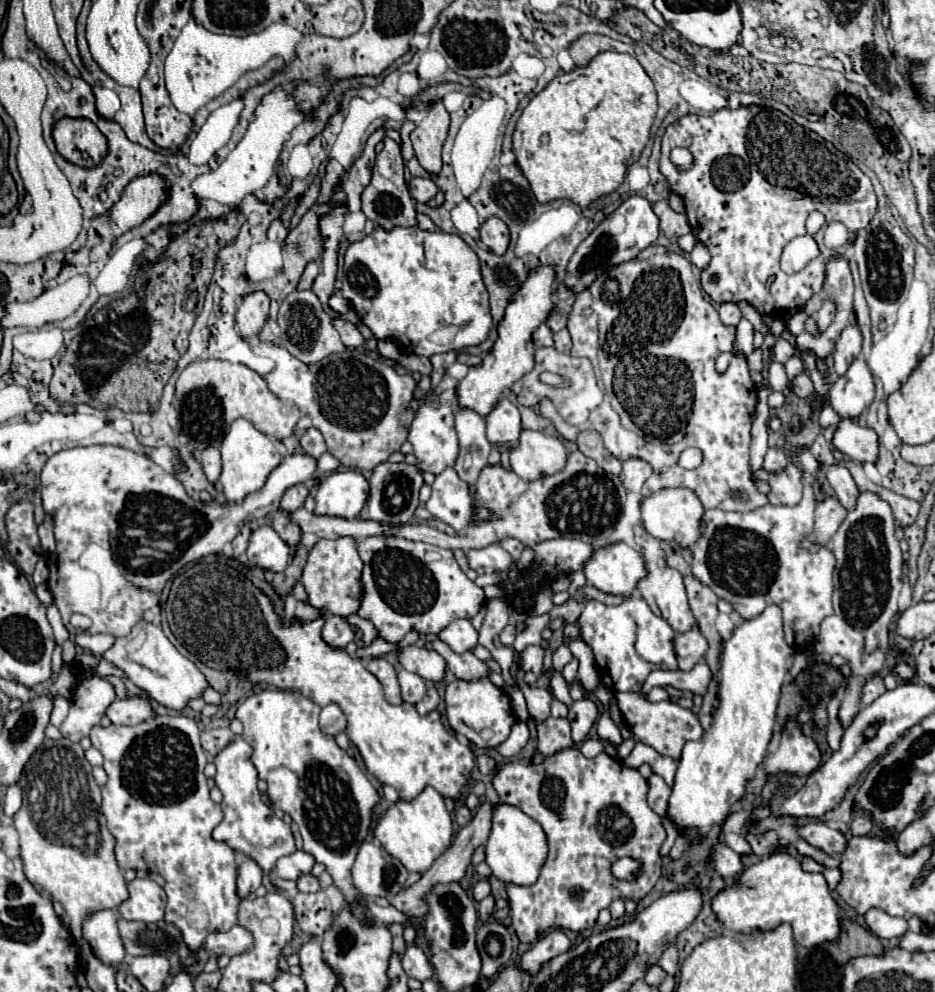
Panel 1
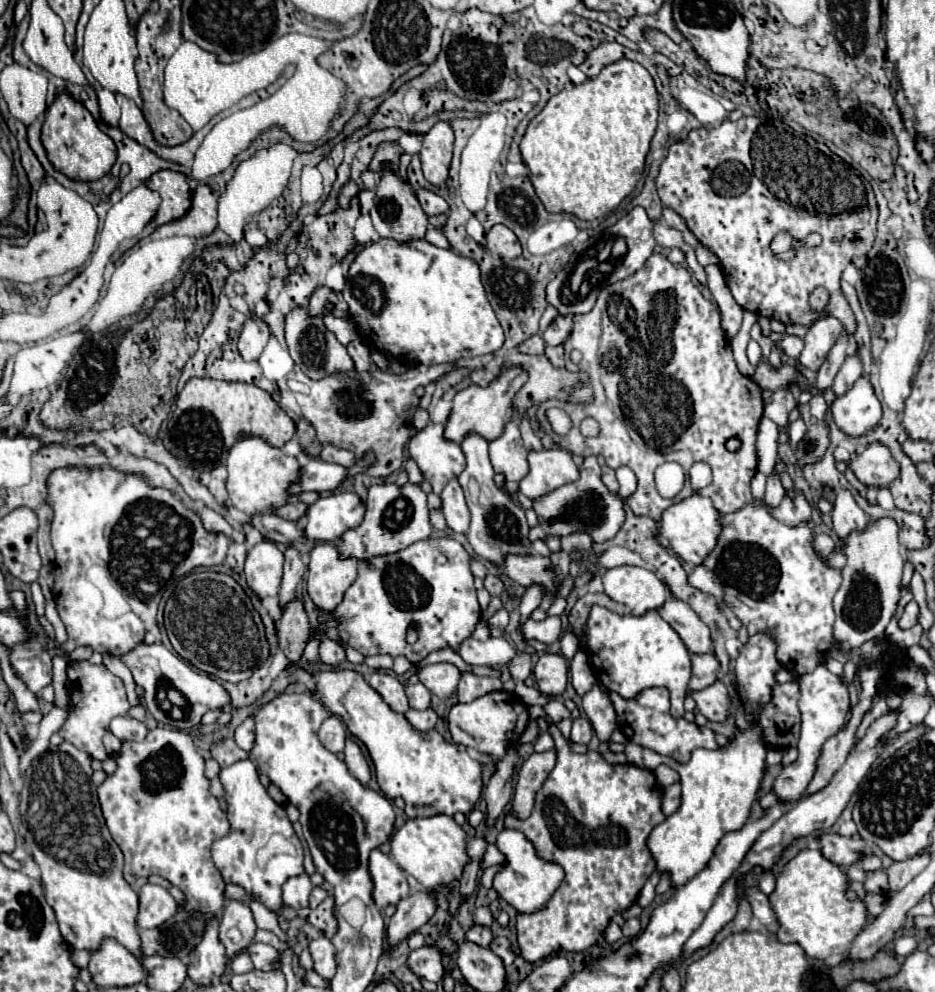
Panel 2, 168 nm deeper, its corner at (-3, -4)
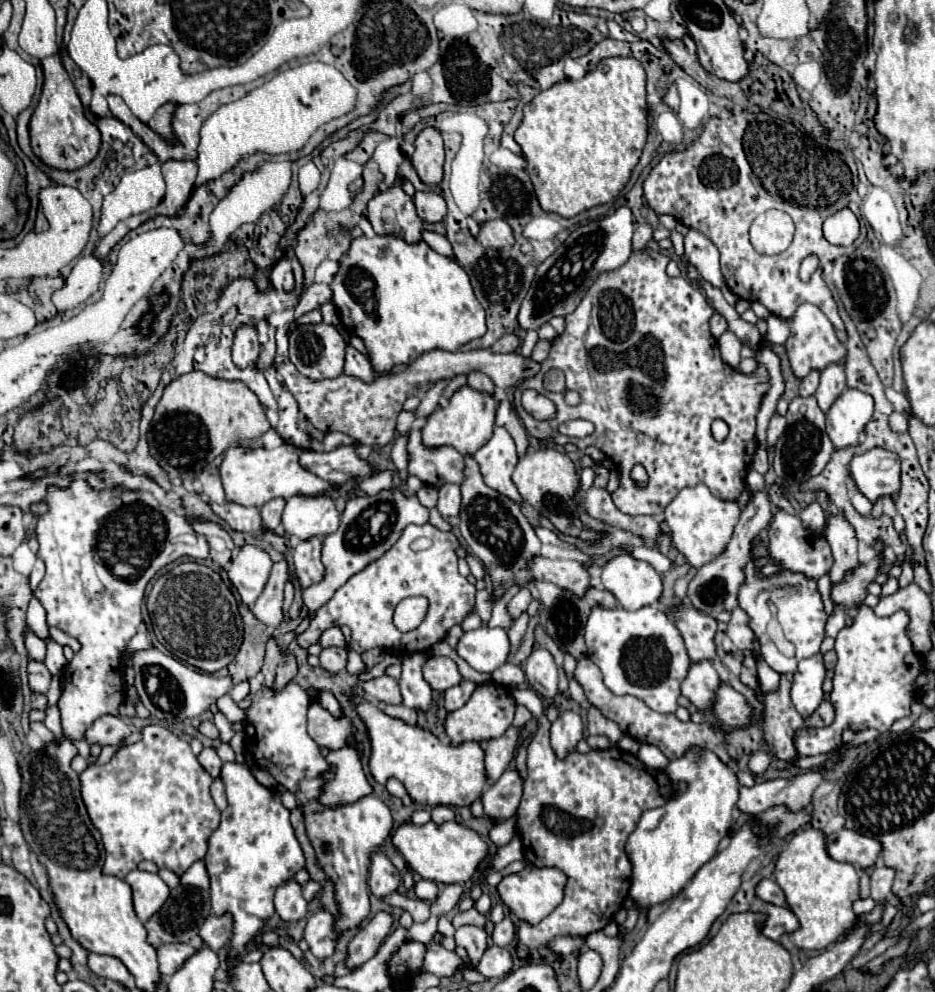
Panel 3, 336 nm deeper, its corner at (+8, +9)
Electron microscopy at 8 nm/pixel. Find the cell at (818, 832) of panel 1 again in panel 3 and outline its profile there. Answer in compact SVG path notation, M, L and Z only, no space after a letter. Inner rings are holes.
M840 829L826 835L828 855L836 861L846 861L858 869L868 869L878 861L880 843L852 829Z

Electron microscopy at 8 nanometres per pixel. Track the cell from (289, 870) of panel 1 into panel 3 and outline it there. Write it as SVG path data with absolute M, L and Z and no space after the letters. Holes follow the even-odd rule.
M288 879L276 889L274 907L284 921L300 921L306 915L306 899L302 897L302 887L294 879Z

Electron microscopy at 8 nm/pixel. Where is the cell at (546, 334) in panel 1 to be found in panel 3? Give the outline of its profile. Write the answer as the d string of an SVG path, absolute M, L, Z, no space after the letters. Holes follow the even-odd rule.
M510 333L510 335L504 335L504 337L500 337L490 349L494 351L494 353L508 353L508 351L514 351L516 347L520 345L520 339L518 339L518 335L514 335L514 333Z

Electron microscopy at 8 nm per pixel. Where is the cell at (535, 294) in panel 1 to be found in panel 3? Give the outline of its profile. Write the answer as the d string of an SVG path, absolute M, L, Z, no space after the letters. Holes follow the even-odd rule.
M464 385L450 397L448 407L444 407L442 411L434 411L428 417L422 429L424 445L428 447L452 445L460 453L474 453L476 449L480 449L480 445L484 445L484 441L488 441L488 437L492 437L494 413L496 413L496 401L490 393L482 393Z

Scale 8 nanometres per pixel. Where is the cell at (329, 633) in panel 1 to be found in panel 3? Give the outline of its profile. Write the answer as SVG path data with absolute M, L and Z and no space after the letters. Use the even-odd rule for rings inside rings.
M324 647L320 651L320 665L330 673L346 669L346 651L342 647Z

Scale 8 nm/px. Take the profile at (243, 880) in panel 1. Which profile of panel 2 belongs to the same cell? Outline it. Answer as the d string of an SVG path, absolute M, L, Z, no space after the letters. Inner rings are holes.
M235 900L229 902L219 922L219 940L223 942L227 956L233 958L235 954L243 952L253 942L255 930L257 926L253 922L249 906Z

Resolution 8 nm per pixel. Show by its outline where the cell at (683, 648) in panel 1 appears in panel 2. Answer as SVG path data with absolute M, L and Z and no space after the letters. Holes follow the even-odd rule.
M693 654L691 662L693 662L693 676L689 682L689 690L703 690L717 680L719 662L715 654L701 654L701 656Z

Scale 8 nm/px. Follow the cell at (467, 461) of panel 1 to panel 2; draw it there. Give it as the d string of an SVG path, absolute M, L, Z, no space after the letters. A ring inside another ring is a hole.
M469 434L463 444L463 454L467 458L467 468L459 476L459 484L465 492L465 500L471 512L471 526L467 532L469 544L473 546L475 554L483 560L493 562L495 566L503 564L503 558L507 554L519 554L519 556L529 556L533 554L533 544L529 540L529 524L525 518L525 510L511 502L511 498L495 484L495 472L489 462L489 452L487 452L487 440Z

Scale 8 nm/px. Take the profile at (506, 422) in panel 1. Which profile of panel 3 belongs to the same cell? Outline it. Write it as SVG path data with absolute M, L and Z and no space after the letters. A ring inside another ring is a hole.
M494 427L494 435L474 453L474 457L480 461L480 473L484 473L484 481L488 481L492 489L512 497L516 503L522 501L516 485L510 479L518 453L510 433L504 427Z

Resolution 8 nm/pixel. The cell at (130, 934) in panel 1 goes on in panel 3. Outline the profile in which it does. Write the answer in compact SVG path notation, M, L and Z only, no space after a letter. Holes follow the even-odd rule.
M176 887L172 889L168 901L162 905L162 909L152 915L144 927L148 931L148 943L150 945L164 945L164 943L190 943L192 937L198 935L200 925L204 923L204 917L210 915L210 893L198 887Z

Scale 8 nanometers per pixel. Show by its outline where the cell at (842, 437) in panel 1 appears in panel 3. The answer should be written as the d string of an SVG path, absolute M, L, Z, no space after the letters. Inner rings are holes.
M874 447L852 459L850 475L858 489L870 501L876 501L882 495L894 495L898 491L900 461L896 453L884 447Z

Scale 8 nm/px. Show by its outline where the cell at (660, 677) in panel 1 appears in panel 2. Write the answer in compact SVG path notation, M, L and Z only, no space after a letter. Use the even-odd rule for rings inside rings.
M715 682L701 692L689 692L701 714L711 722L725 722L729 718L729 694L723 682Z

